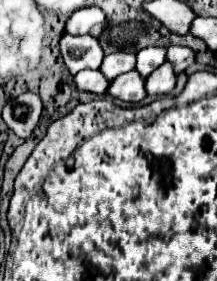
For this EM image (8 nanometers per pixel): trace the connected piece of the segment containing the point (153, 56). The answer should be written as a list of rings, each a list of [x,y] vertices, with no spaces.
[[[150,46],[150,48],[144,48],[144,50],[138,52],[136,70],[142,76],[148,76],[148,74],[152,74],[152,70],[156,70],[158,66],[162,66],[164,62],[166,62],[166,48]]]

